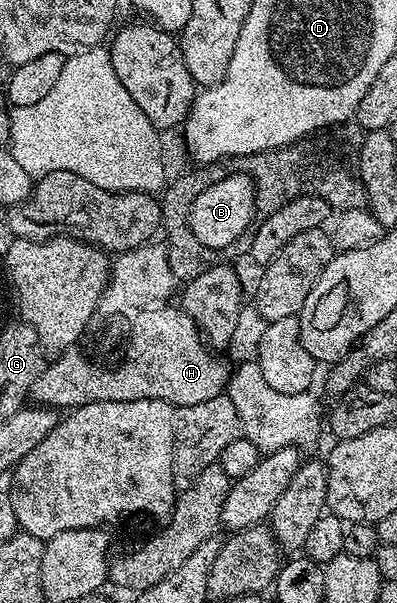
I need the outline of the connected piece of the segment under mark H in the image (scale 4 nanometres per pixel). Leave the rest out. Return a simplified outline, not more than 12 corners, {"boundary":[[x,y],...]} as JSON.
{"boundary":[[181,307],[149,308],[118,373],[71,347],[30,389],[39,406],[160,399],[181,407],[227,392]]}

